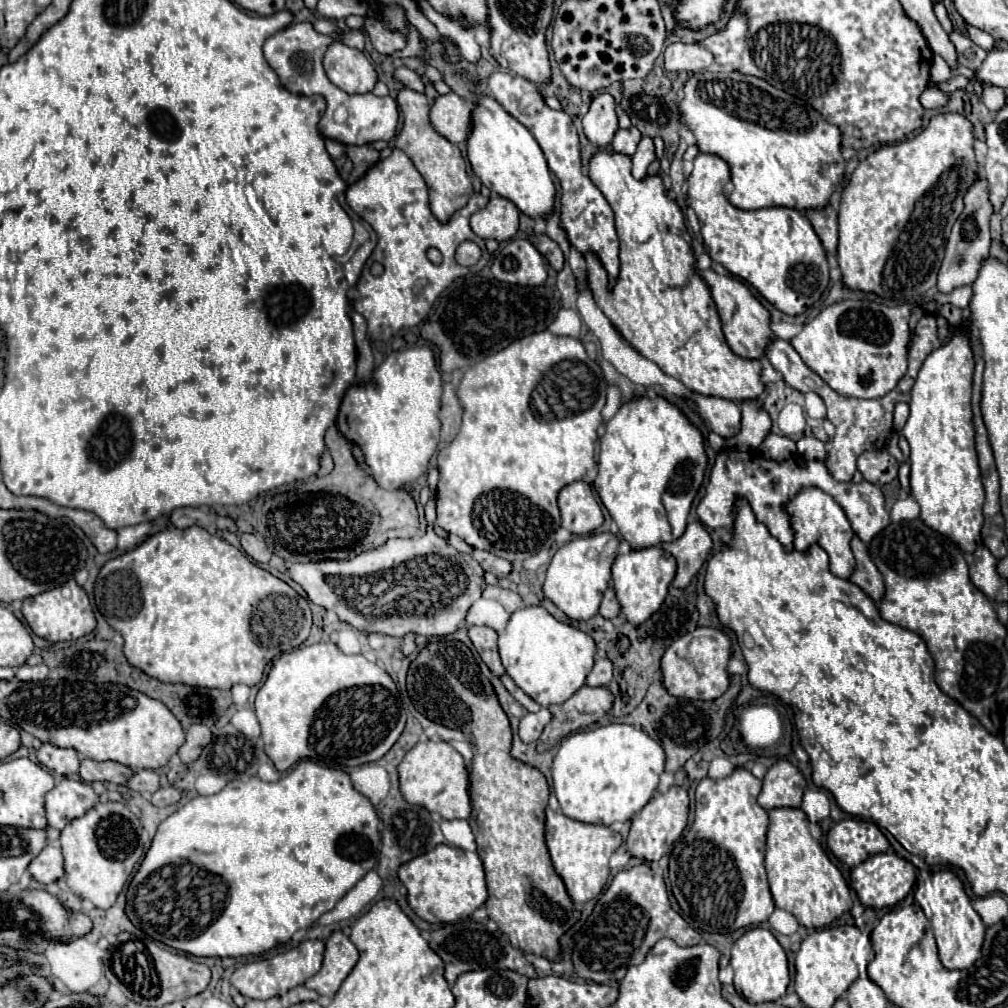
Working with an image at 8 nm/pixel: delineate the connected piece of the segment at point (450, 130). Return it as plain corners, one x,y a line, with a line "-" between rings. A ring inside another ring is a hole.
445,93
433,99
429,119
439,135
451,143
461,143
467,139
471,129
471,109
471,101
459,97
457,93

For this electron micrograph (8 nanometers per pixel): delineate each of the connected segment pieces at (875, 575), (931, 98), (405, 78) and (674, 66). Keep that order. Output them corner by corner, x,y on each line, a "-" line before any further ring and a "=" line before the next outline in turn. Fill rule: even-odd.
853,535
853,539
851,539
851,549
855,555
855,571
849,579
855,585
859,585
875,603
879,603
883,597
883,591
885,591
881,573
877,571
877,567
869,559
867,547
865,547
865,543
861,543
861,539
857,539
857,535
=
927,87
921,95
921,104
925,109
938,109
947,104
949,95
937,87
=
403,65
395,69
395,73
393,73
393,79
395,79
395,81
399,81
399,83
403,83
405,87
409,87
409,89
417,91
417,93
423,93
423,89
425,89
425,85
421,83
421,77
419,77
419,73
415,73
415,71
411,71
411,69
403,67
=
671,43
665,47
667,71
705,71
711,69
713,57
699,43

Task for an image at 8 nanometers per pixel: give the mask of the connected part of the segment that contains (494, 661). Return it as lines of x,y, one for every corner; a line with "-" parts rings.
471,627
469,637
471,637
477,653
481,655
481,659
491,669
491,673
497,675
497,677
505,675
505,669
501,665
499,653
497,653
497,633
489,627

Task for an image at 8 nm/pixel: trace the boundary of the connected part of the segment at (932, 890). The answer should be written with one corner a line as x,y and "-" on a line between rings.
937,871
929,877
929,881
918,883
914,889
915,901
925,911
927,919
931,921
939,959
945,969
969,969
981,955
981,945
985,937
985,925
977,911
973,909
969,897
963,891
963,883
953,871

